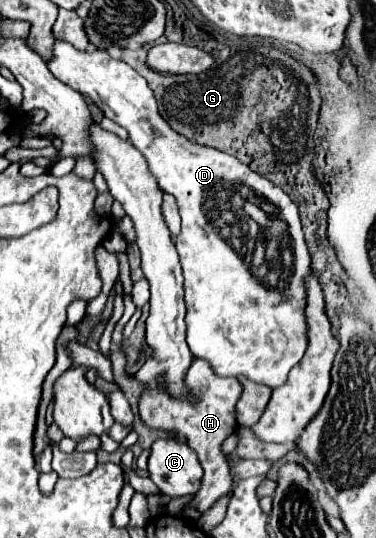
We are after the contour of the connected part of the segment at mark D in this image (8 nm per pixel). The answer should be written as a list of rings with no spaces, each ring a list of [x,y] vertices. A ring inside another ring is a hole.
[[[56,40],[52,48],[52,58],[48,60],[48,70],[76,92],[90,96],[106,118],[126,128],[130,134],[130,142],[138,146],[142,156],[148,160],[148,168],[156,176],[160,188],[176,198],[182,218],[182,232],[176,240],[176,248],[184,272],[184,300],[188,310],[186,342],[194,358],[208,360],[218,376],[242,374],[270,388],[284,384],[288,372],[302,360],[308,346],[304,320],[304,278],[310,272],[310,256],[300,228],[298,206],[288,198],[282,188],[276,188],[270,180],[252,172],[238,158],[208,146],[200,146],[176,134],[160,116],[156,98],[148,88],[146,80],[126,62],[110,58],[104,50],[82,52],[64,40]],[[238,220],[252,220],[260,224],[262,230],[238,228],[232,224]]]

